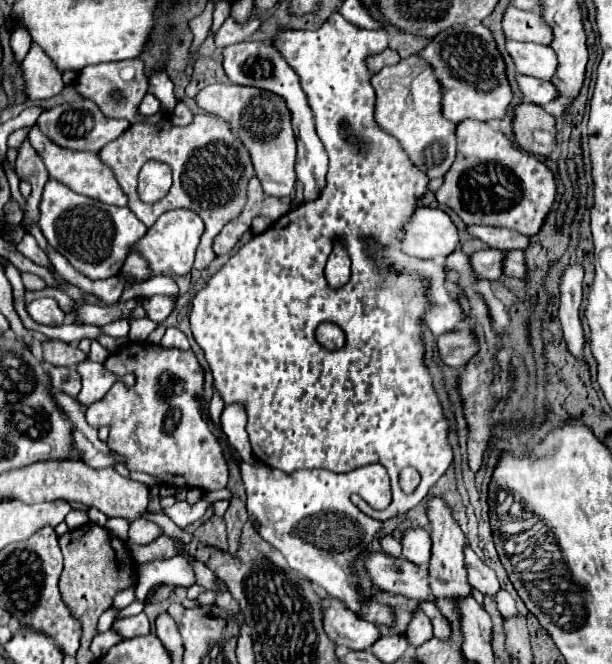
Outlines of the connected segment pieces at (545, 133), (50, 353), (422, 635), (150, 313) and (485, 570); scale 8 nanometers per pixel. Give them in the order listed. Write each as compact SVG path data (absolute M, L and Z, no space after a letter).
M521 101L513 109L513 135L515 143L533 155L551 155L557 141L555 117L543 111L539 105Z
M43 341L43 359L57 367L69 367L81 363L87 355L75 345L75 343L63 343L63 341Z
M419 607L413 609L413 619L411 619L411 623L407 625L405 637L407 637L407 641L409 641L411 647L419 647L421 643L425 643L427 639L433 637L433 633L431 633L431 623L429 623L429 619L421 613Z
M149 297L143 301L143 309L147 311L147 317L155 323L163 323L173 311L173 307L175 307L175 301L169 297Z
M465 545L465 569L467 569L467 579L469 585L473 585L475 589L479 589L481 593L487 595L495 595L495 591L499 589L499 581L493 573L491 567L487 567L475 553L471 547Z

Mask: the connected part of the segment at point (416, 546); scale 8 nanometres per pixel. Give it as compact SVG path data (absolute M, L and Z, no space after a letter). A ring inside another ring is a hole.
M409 527L401 537L403 557L411 563L427 563L429 561L429 533L423 527Z

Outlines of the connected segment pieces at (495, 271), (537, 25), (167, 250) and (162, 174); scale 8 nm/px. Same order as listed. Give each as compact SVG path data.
M483 249L469 257L469 265L479 279L495 281L501 277L501 259L503 253L499 249Z
M509 5L503 13L501 27L505 37L513 41L533 41L541 45L551 43L549 25L543 23L543 19L539 19L539 13L533 11L521 11Z
M173 209L163 213L153 227L147 229L147 233L131 245L131 251L139 253L153 275L187 275L193 267L195 249L199 245L199 237L203 233L201 219L187 209Z
M149 160L142 166L138 175L138 196L147 193L147 203L161 201L171 187L169 167L155 160Z

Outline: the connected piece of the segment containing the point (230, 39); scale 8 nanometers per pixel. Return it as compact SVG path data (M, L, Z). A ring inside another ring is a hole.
M255 11L251 13L251 19L247 25L237 25L231 17L225 19L225 23L221 25L221 29L215 35L215 45L217 47L227 47L227 45L235 45L241 41L247 41L259 27L259 21L255 19Z

